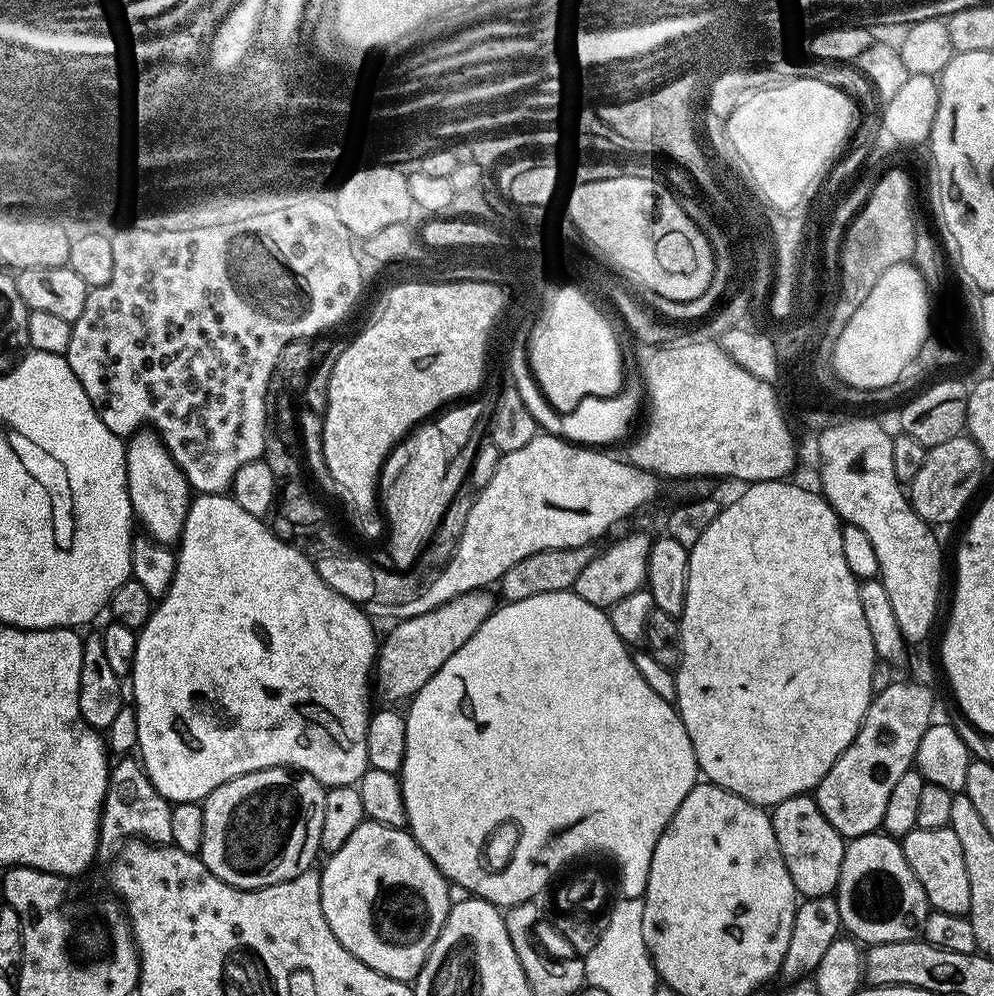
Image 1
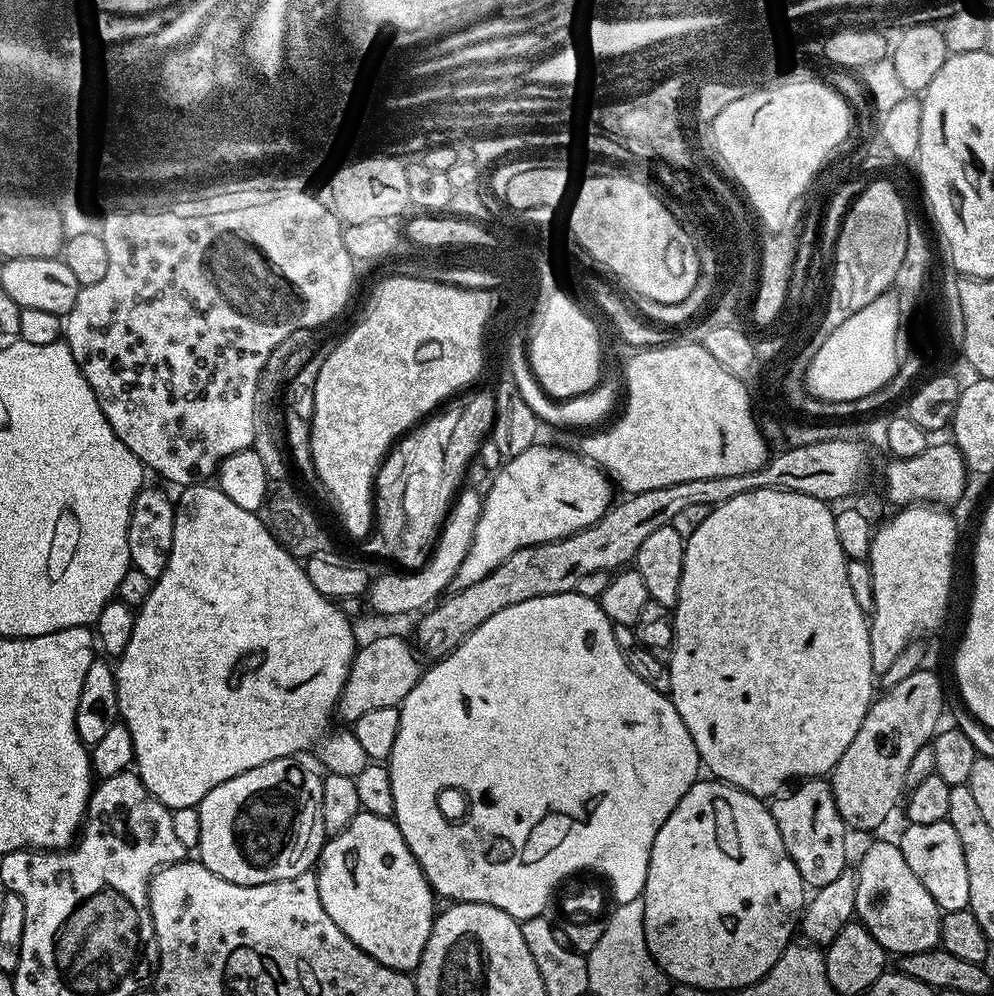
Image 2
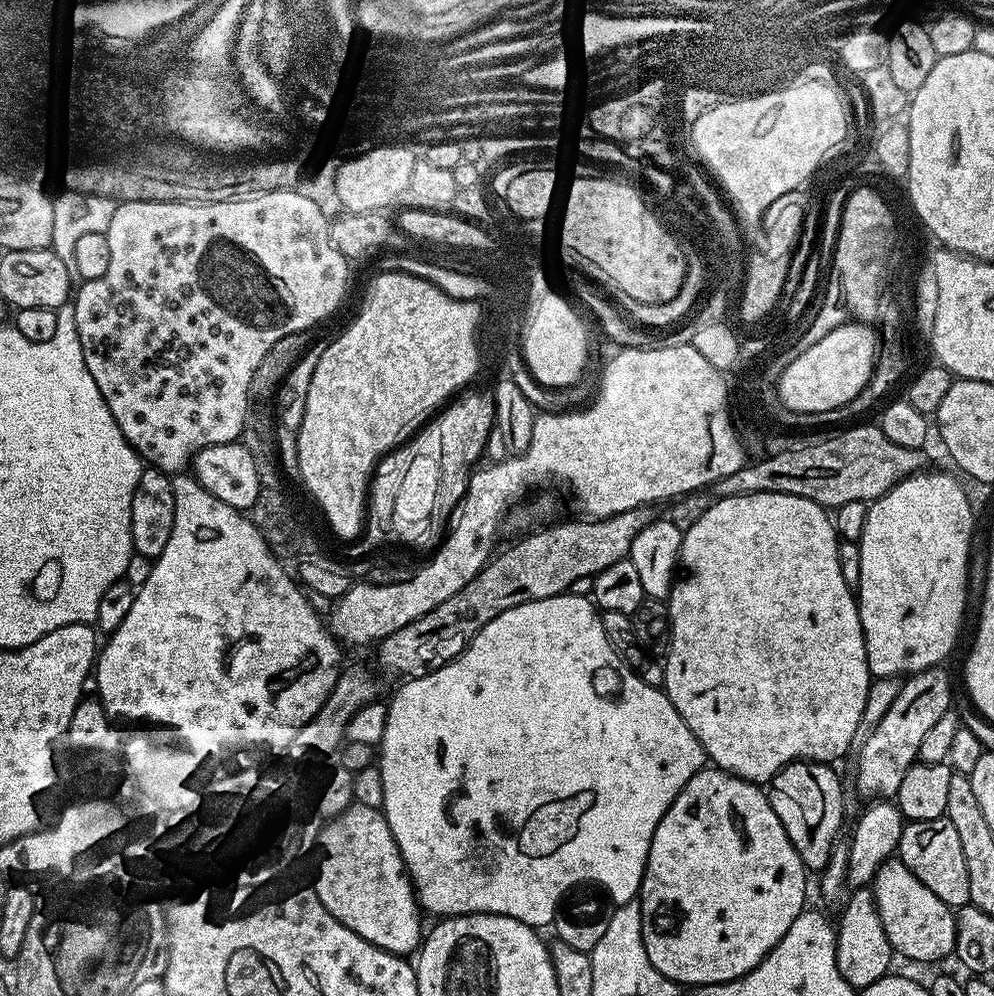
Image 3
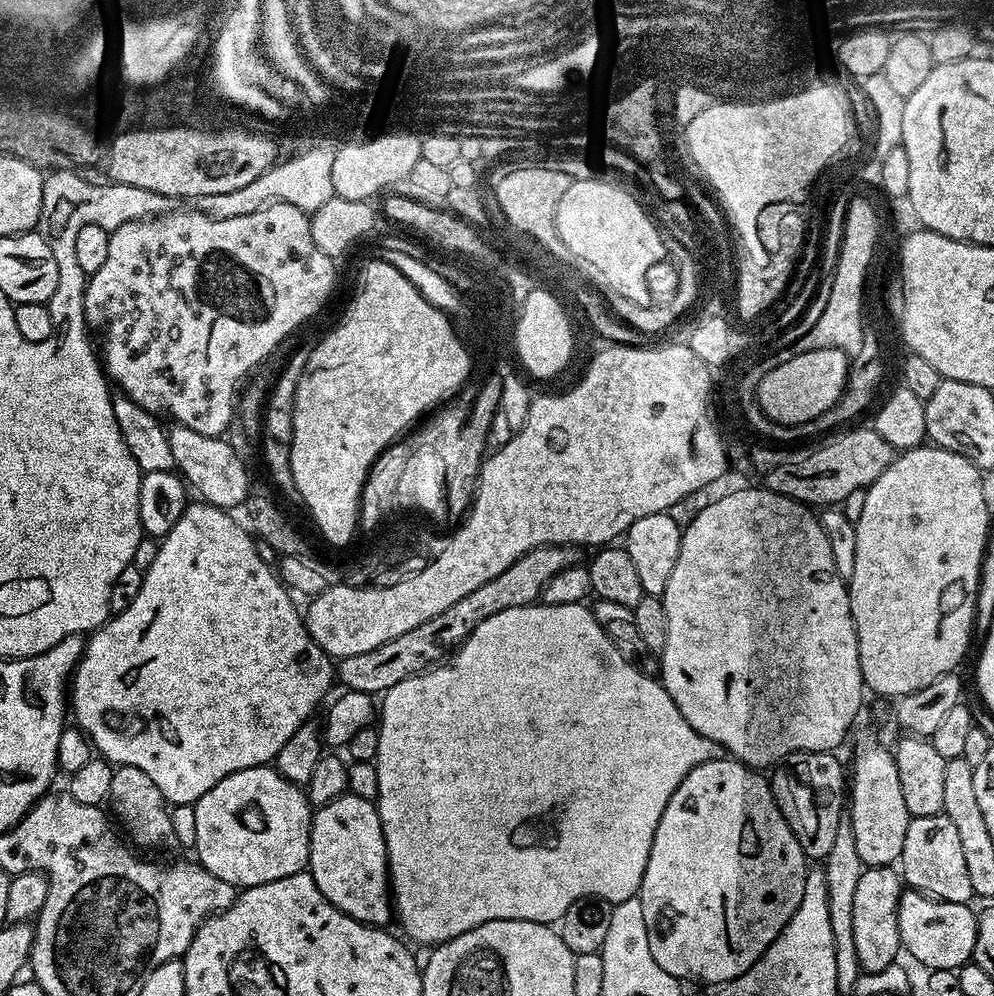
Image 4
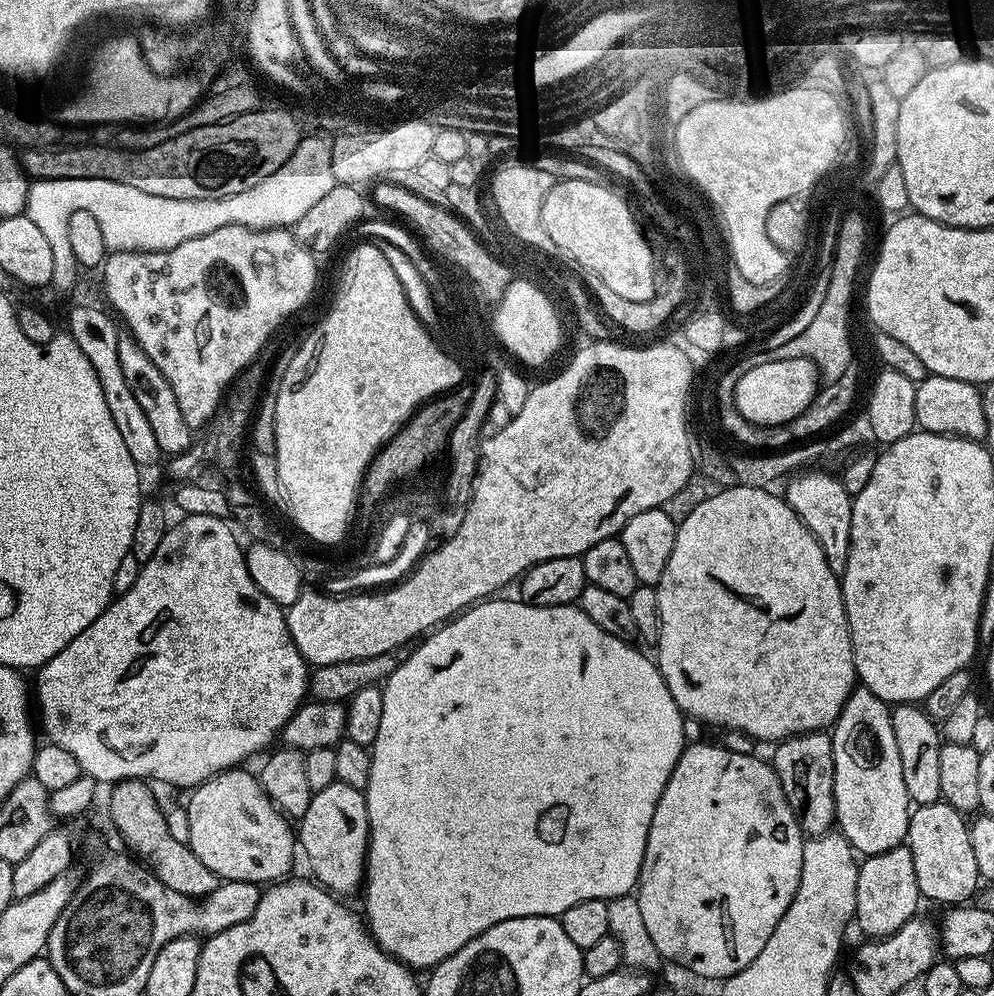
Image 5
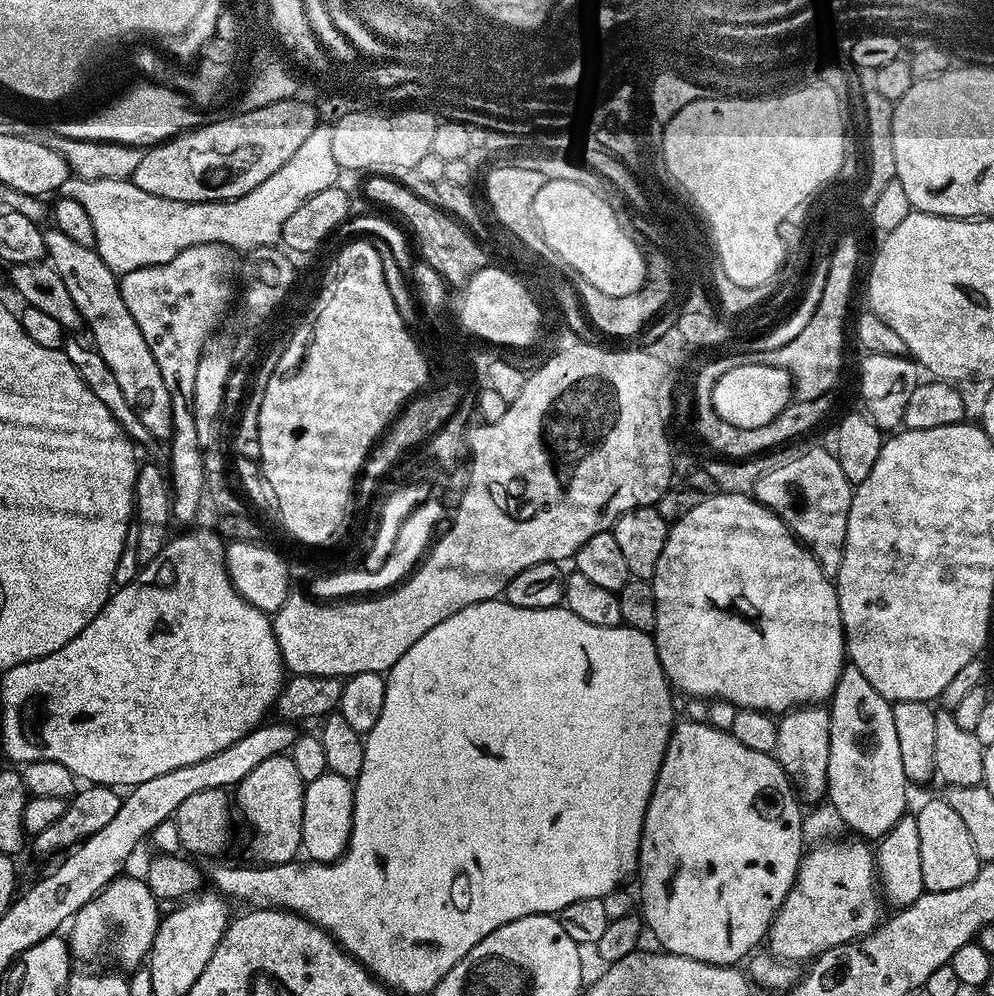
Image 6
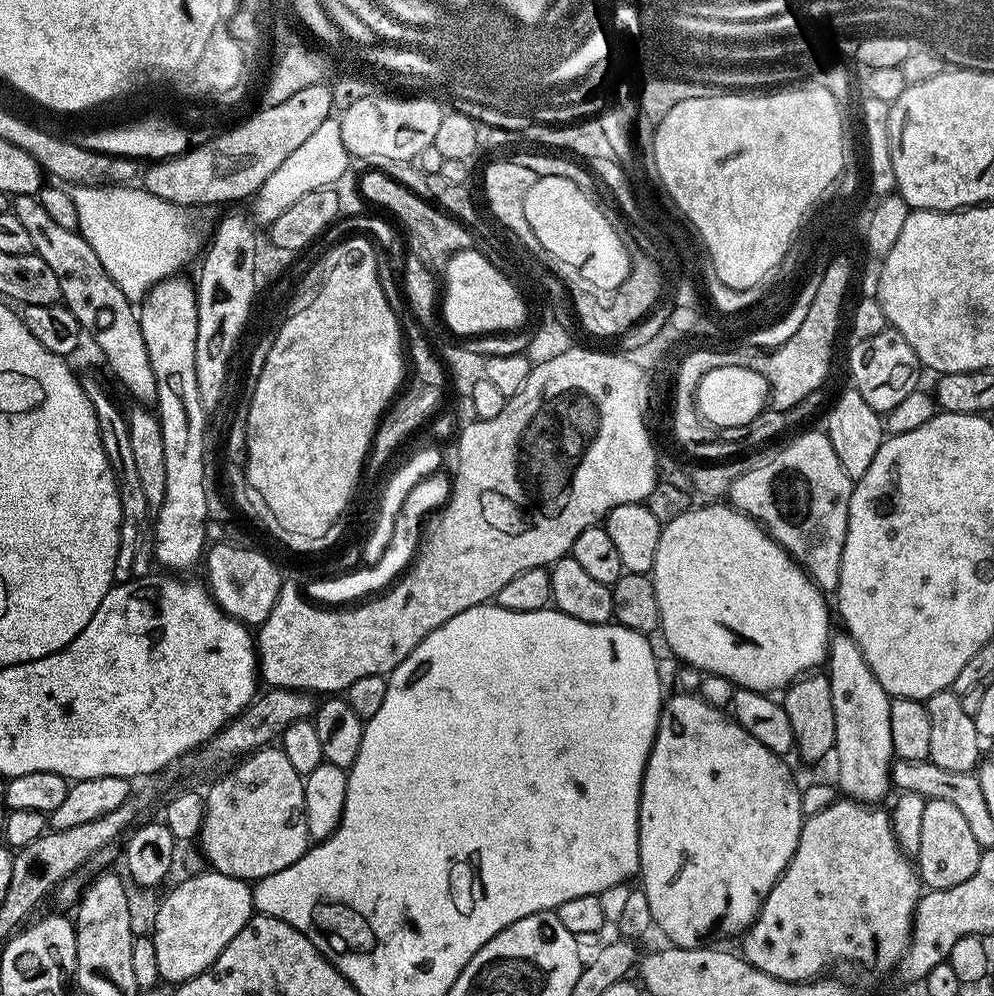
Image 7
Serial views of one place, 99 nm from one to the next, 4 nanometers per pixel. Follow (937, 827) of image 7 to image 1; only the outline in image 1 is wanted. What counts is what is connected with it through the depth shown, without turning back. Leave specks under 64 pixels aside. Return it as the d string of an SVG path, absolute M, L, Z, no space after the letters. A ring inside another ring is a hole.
M916 827L904 835L902 845L906 862L922 884L929 905L938 912L965 915L970 906L970 878L966 878L966 858L954 830L949 827L934 830Z

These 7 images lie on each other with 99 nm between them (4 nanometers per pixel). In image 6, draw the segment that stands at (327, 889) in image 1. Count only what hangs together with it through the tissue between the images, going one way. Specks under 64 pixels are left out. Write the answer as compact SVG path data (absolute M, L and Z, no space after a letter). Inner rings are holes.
M326 771L322 778L305 784L302 802L302 852L309 861L328 864L339 860L348 848L348 839L352 833L352 815L354 814L353 781L342 778L342 774Z

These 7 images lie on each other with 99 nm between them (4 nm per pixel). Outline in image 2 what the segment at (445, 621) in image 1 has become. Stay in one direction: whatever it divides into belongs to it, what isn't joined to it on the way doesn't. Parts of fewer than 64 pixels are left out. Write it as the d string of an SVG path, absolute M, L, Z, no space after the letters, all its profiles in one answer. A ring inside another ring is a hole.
M380 636L369 644L361 643L352 658L346 682L342 686L340 700L336 703L335 715L345 720L348 726L356 723L369 710L381 706L399 706L420 681L422 667L416 661L418 652L411 643L400 636ZM409 644L409 645L408 645Z

